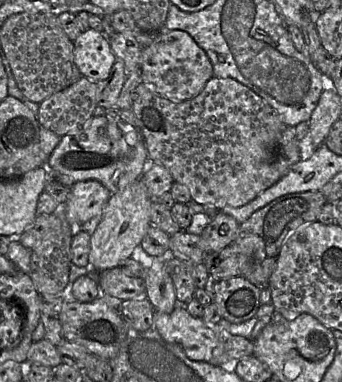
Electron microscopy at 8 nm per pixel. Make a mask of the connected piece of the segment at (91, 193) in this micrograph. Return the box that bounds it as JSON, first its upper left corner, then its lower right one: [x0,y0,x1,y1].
[65,180,111,230]

